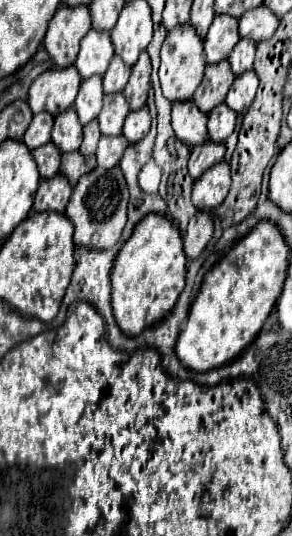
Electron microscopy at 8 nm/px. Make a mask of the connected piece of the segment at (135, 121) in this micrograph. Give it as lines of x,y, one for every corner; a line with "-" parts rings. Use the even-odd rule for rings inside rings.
143,107
139,111
131,111
125,119
121,135
133,145
133,143
137,143
139,139
143,139
147,135
149,125
151,125
151,115
149,115
147,107

